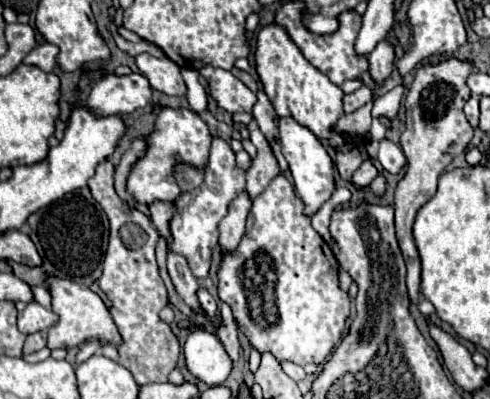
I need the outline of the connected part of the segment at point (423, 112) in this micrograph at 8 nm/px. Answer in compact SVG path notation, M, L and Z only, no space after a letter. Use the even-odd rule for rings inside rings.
M446 60L442 64L422 66L418 68L414 82L406 94L406 130L400 142L408 160L408 170L406 176L398 182L394 208L396 208L396 236L408 268L406 274L408 294L414 304L418 304L420 294L420 256L412 238L412 224L416 212L436 194L438 176L458 154L462 154L468 148L474 136L474 130L466 122L462 112L466 100L470 98L470 90L466 86L466 78L470 72L472 72L470 64L460 60Z

